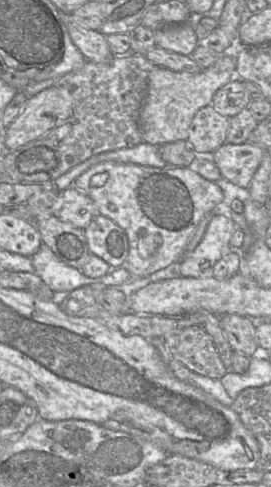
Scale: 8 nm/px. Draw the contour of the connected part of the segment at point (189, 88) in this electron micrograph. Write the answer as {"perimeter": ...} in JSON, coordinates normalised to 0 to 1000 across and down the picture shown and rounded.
{"perimeter":[[[823,111],[793,129],[723,150],[568,136],[546,158],[542,195],[513,234],[528,292],[594,300],[657,287],[686,290],[720,234],[779,214],[808,181],[878,162],[871,119],[856,111]]]}

